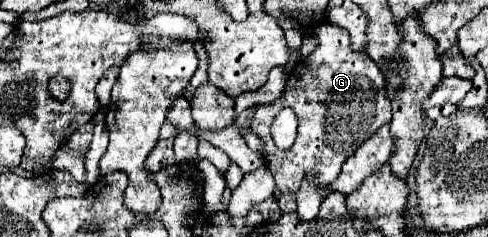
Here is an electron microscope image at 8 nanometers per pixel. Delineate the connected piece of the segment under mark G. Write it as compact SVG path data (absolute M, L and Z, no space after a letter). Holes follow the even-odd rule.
M326 22L316 27L315 35L320 40L318 47L288 74L282 97L270 105L258 105L252 119L252 131L264 143L266 167L278 187L274 199L282 213L296 211L296 193L302 179L314 179L316 187L328 187L338 177L342 163L392 119L384 75L366 53L351 48L348 31ZM284 107L294 109L300 121L298 139L288 151L280 151L270 135L270 125Z

